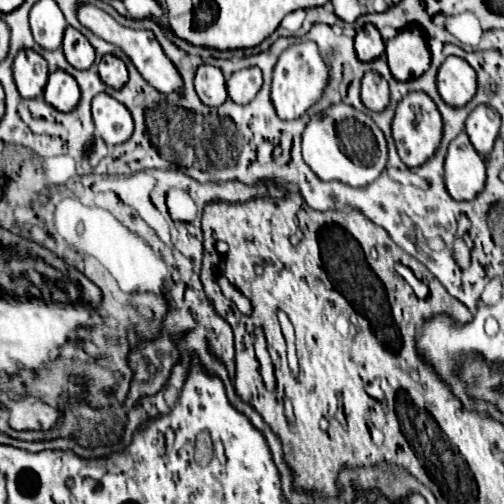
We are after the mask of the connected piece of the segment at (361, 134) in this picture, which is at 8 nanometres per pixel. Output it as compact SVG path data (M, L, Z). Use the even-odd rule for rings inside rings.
M344 102L330 106L328 110L324 110L318 116L312 116L302 134L302 158L304 158L306 166L320 180L326 180L326 182L338 180L348 186L366 186L380 176L380 172L384 170L384 164L386 164L386 156L388 156L388 150L386 150L386 140L384 140L382 130L374 124L374 120L368 114L358 112L356 108L352 108L350 104L344 104Z

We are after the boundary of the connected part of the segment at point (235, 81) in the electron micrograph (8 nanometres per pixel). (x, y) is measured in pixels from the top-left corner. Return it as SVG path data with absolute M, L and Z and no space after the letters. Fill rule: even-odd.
M252 66L252 68L244 68L234 72L228 80L226 80L226 90L228 96L236 102L236 104L248 104L260 90L262 86L262 72L260 68Z

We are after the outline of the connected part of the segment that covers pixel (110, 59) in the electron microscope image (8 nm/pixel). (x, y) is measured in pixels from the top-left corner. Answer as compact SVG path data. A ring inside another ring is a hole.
M106 54L100 58L98 74L100 74L102 82L108 84L110 88L122 88L128 82L126 64L120 58L116 58L114 54Z

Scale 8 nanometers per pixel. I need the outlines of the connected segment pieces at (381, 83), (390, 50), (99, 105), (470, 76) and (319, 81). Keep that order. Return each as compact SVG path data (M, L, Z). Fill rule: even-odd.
M364 74L360 96L362 96L362 102L368 110L382 112L390 100L388 82L380 74Z
M408 26L386 42L390 72L396 80L420 78L430 68L430 50L422 28Z
M98 94L92 100L92 118L98 134L106 144L126 142L134 128L128 108L108 94Z
M448 56L442 62L436 80L442 100L452 108L468 104L476 94L476 72L458 56Z
M310 40L300 42L300 44L292 44L290 48L286 48L272 72L272 104L274 110L278 114L280 120L294 120L298 116L302 116L324 92L324 84L328 80L328 66L324 64L316 44L312 44Z

